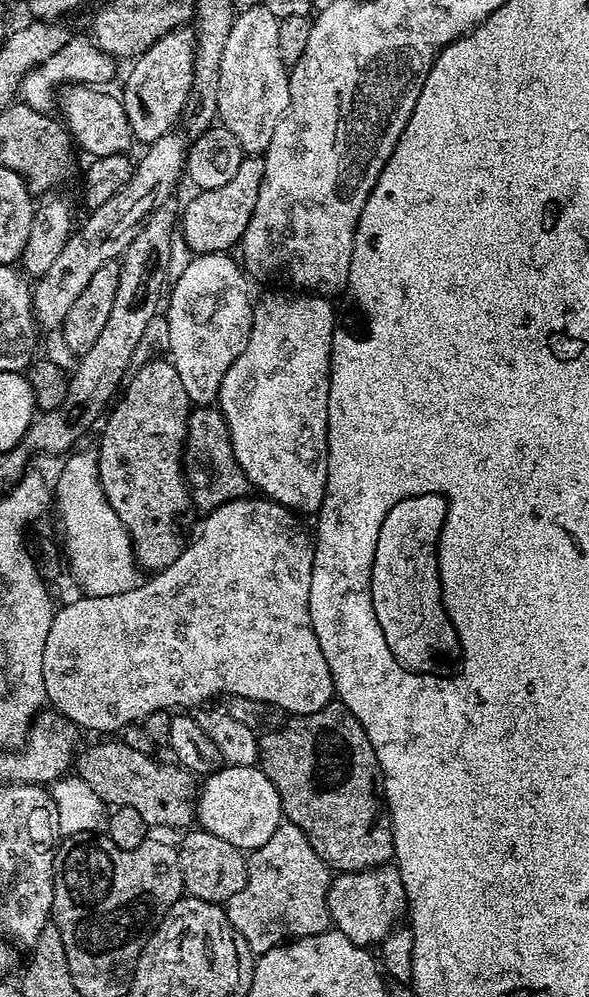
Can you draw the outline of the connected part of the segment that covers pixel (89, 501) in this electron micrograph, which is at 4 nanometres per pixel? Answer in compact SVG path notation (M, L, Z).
M73 451L67 457L68 461L60 468L60 477L54 480L54 508L60 511L58 523L63 528L69 529L73 536L66 542L66 550L63 555L68 559L72 567L72 576L84 587L83 591L90 596L109 596L110 594L122 594L126 590L135 588L141 583L142 574L138 567L136 554L133 551L132 539L120 520L118 514L110 506L106 494L100 485L100 466L97 453Z

